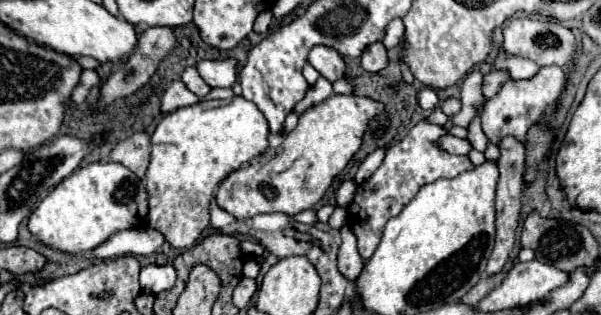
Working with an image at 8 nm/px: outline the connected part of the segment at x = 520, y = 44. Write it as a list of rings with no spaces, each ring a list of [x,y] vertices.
[[[518,17],[518,19],[510,19],[508,25],[504,25],[502,35],[504,35],[504,51],[508,55],[532,59],[540,67],[542,65],[566,67],[566,65],[572,63],[572,57],[574,57],[574,51],[576,51],[574,33],[566,25],[556,23],[556,21],[548,21],[546,17]]]

